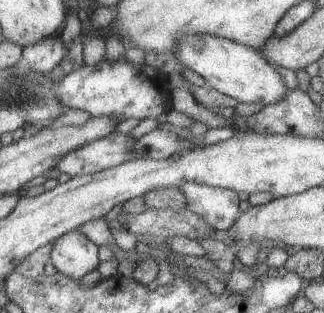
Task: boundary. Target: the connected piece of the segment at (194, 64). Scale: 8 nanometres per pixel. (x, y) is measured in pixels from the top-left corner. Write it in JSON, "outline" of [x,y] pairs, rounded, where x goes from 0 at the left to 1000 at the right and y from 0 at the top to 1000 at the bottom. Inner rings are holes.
{"outline":[[[593,109],[562,115],[540,163],[546,188],[590,217],[667,288],[728,313],[738,326],[827,335],[889,307],[895,275],[824,182],[781,147],[679,115]]]}

